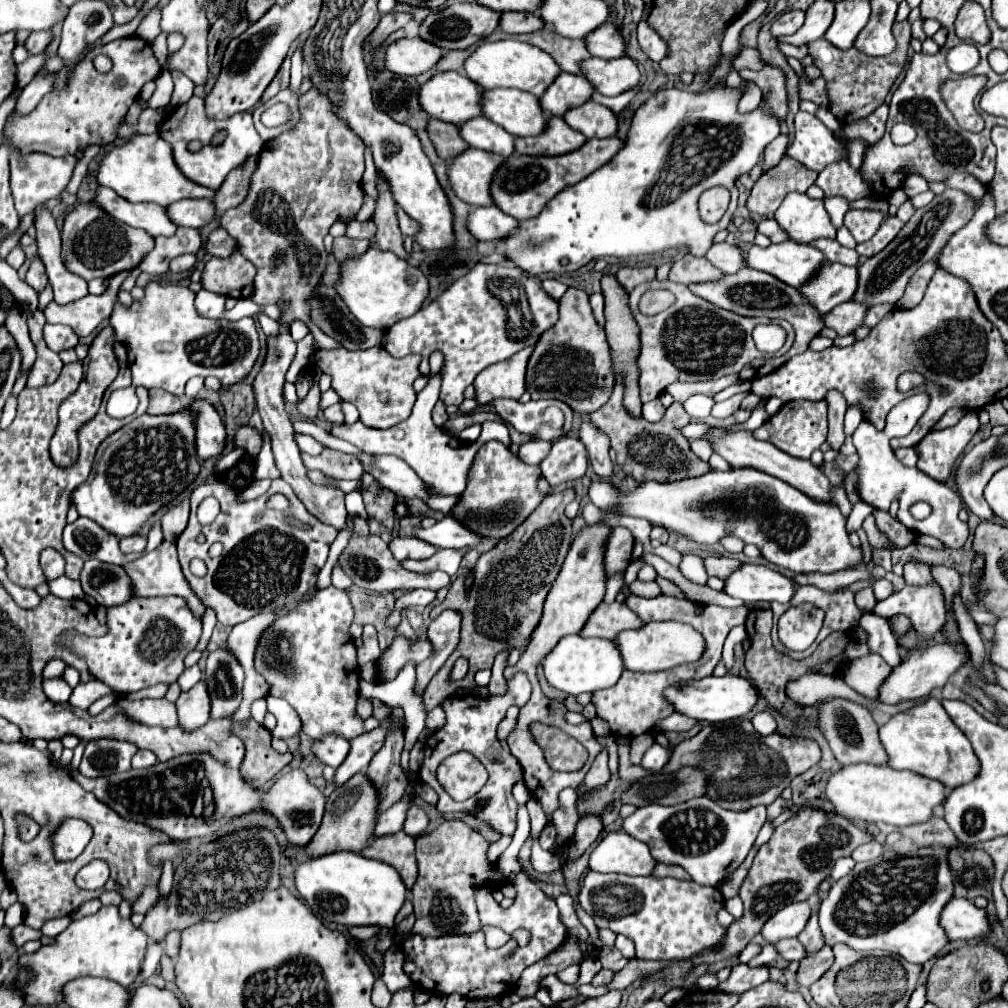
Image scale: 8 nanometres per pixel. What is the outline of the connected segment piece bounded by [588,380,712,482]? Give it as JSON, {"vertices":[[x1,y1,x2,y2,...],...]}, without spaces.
{"vertices":[[618,380,614,386,614,392,610,400,596,412,592,412,588,418,590,422,604,432,610,438,610,446,616,452,616,462,624,468,624,472,638,482,654,480,654,482,672,482,672,480,684,480,692,476,702,476,704,472,710,472,710,464,702,462,688,446,688,440,678,432,682,426,682,420,690,420,686,414,684,406,680,402,674,402,662,422,648,422,644,418,632,418,626,416,626,410,622,406,622,394,624,394,624,384]]}

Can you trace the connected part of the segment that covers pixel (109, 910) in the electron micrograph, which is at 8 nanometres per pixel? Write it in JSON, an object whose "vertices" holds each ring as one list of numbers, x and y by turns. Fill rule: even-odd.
{"vertices":[[102,906,96,914,70,922,70,926,60,936,56,936,54,944,42,946,34,954,20,956,20,984,26,994,26,1004,58,1004,62,984,82,976,108,978,118,982,120,986,130,988,142,970,146,946,148,936,140,928,136,928,130,918,122,918,118,914,118,906],[28,968,36,972,34,980,26,980]]}

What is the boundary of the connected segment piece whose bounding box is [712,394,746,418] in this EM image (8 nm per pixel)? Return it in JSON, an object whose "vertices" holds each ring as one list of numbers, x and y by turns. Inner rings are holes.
{"vertices":[[736,394,724,402,716,402,714,408,712,408,712,416,714,418,728,418,732,416,738,408,740,408,740,402,746,398,746,394]]}

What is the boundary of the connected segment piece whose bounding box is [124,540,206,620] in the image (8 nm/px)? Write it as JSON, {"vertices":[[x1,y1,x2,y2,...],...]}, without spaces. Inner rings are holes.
{"vertices":[[164,540,156,550,146,552,142,558,130,562,124,566,130,584,132,584,132,596,138,598,154,598,154,596,180,596,186,600,188,608,192,610,192,614,202,620,206,608,200,604,200,600,196,600,196,596,192,596,192,590,188,588,188,582,182,576,180,564,178,564,178,556,176,556,176,544]]}

